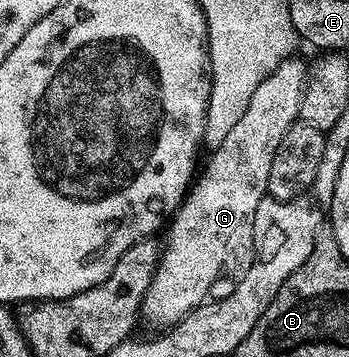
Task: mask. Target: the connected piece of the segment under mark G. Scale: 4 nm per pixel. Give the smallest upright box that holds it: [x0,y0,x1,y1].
[142,56,308,324]

